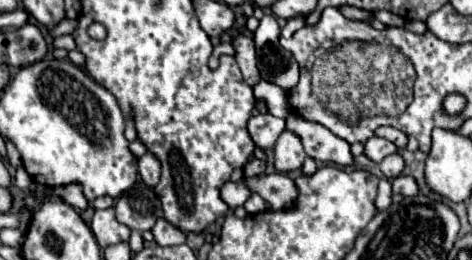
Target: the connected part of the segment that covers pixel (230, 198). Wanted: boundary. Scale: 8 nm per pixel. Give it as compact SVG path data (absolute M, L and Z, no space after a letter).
M240 180L240 182L226 182L226 184L222 186L222 200L224 200L230 208L242 206L250 196L252 196L252 192L248 190L248 186L246 186L244 180Z

